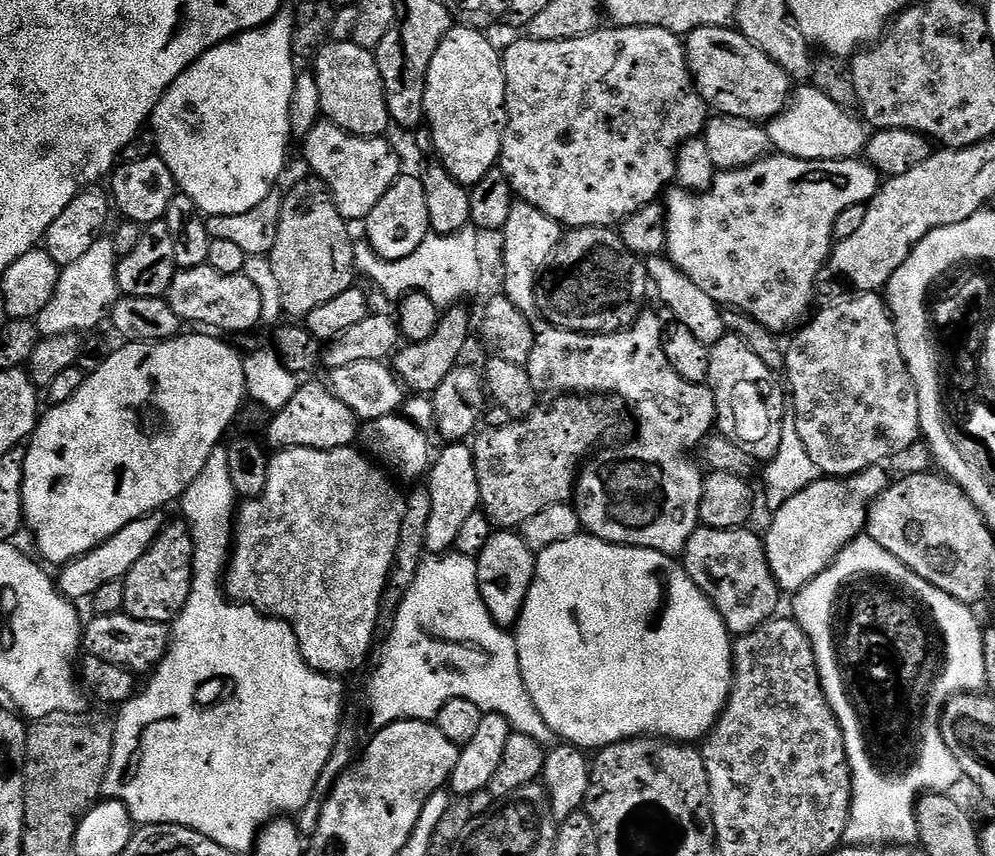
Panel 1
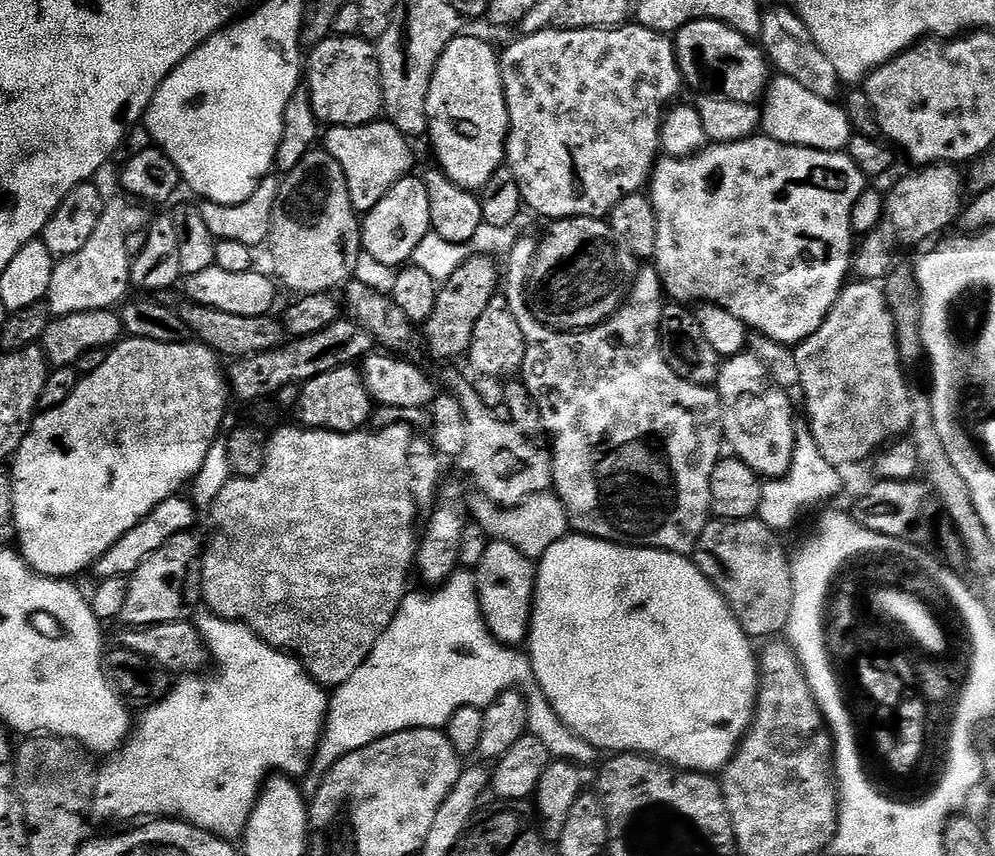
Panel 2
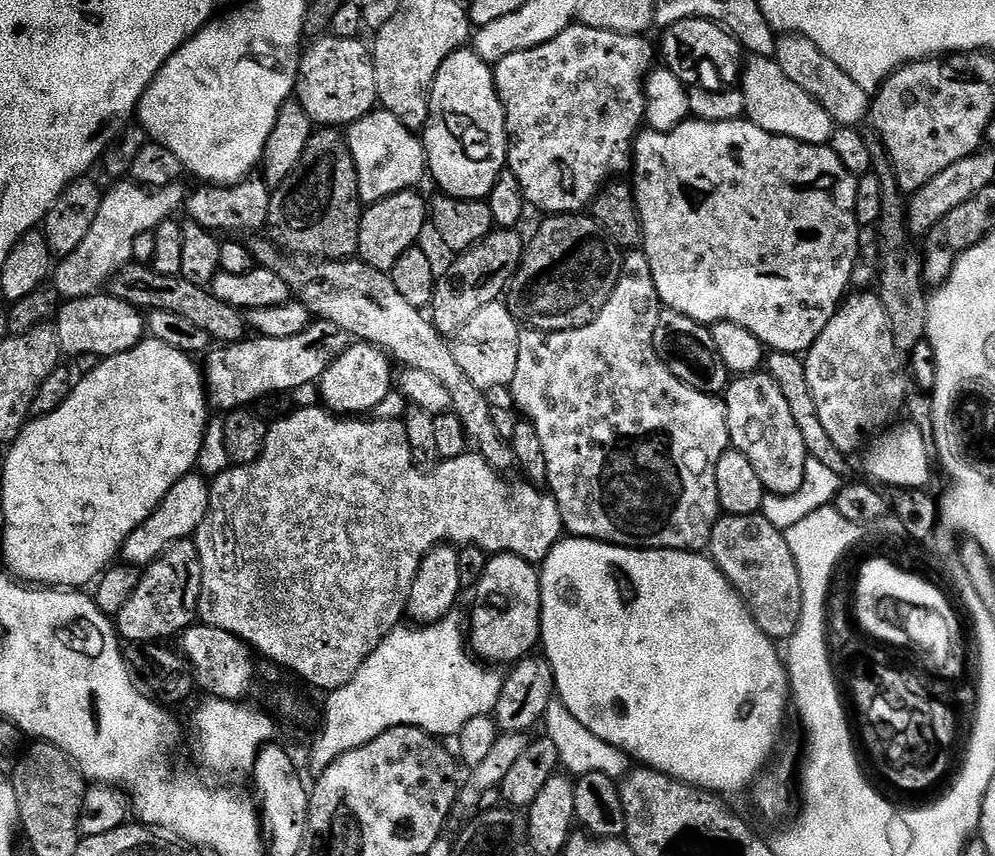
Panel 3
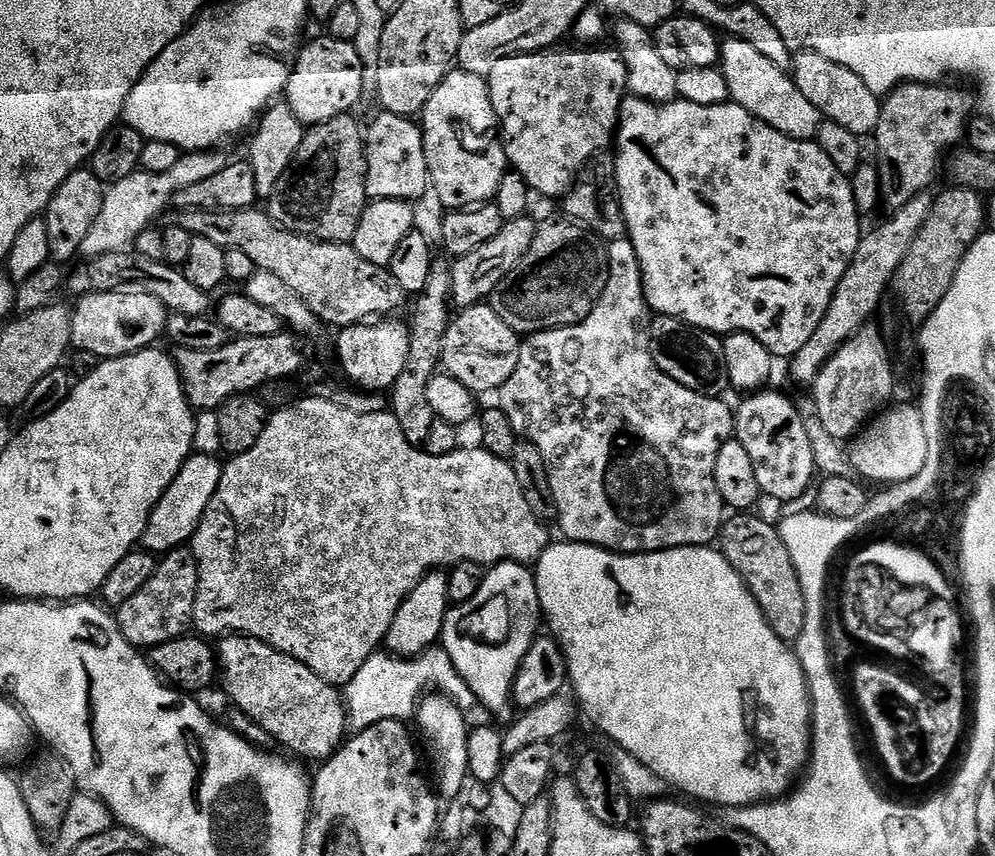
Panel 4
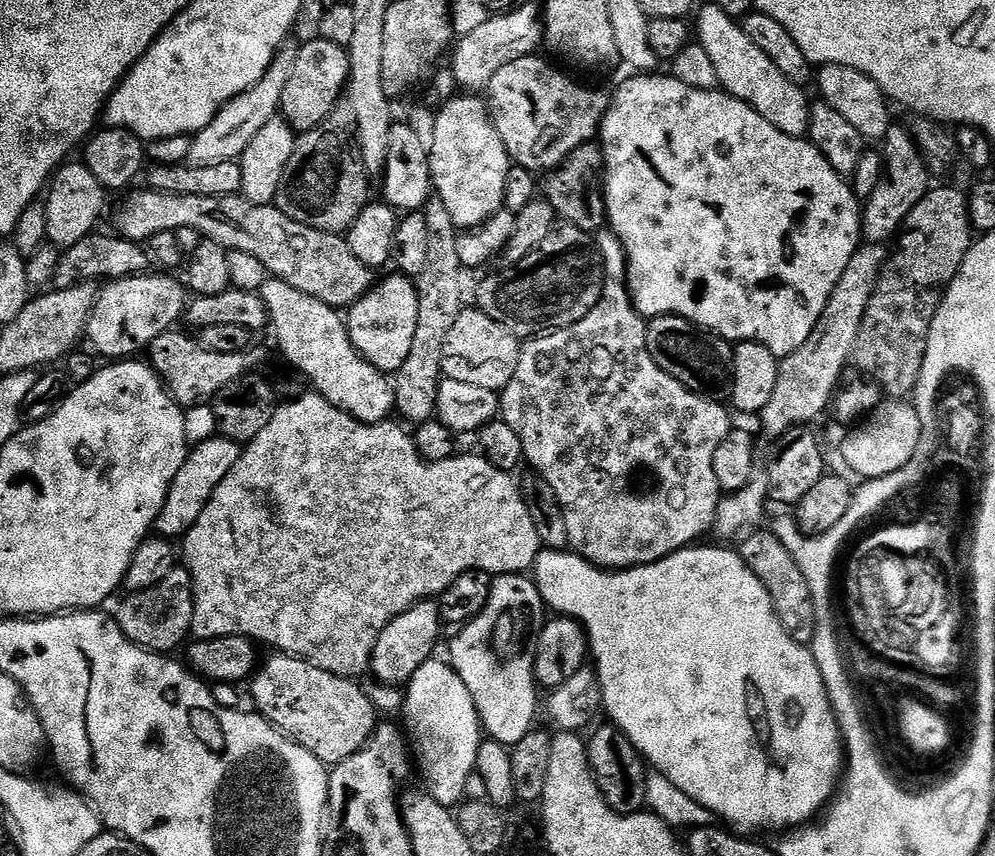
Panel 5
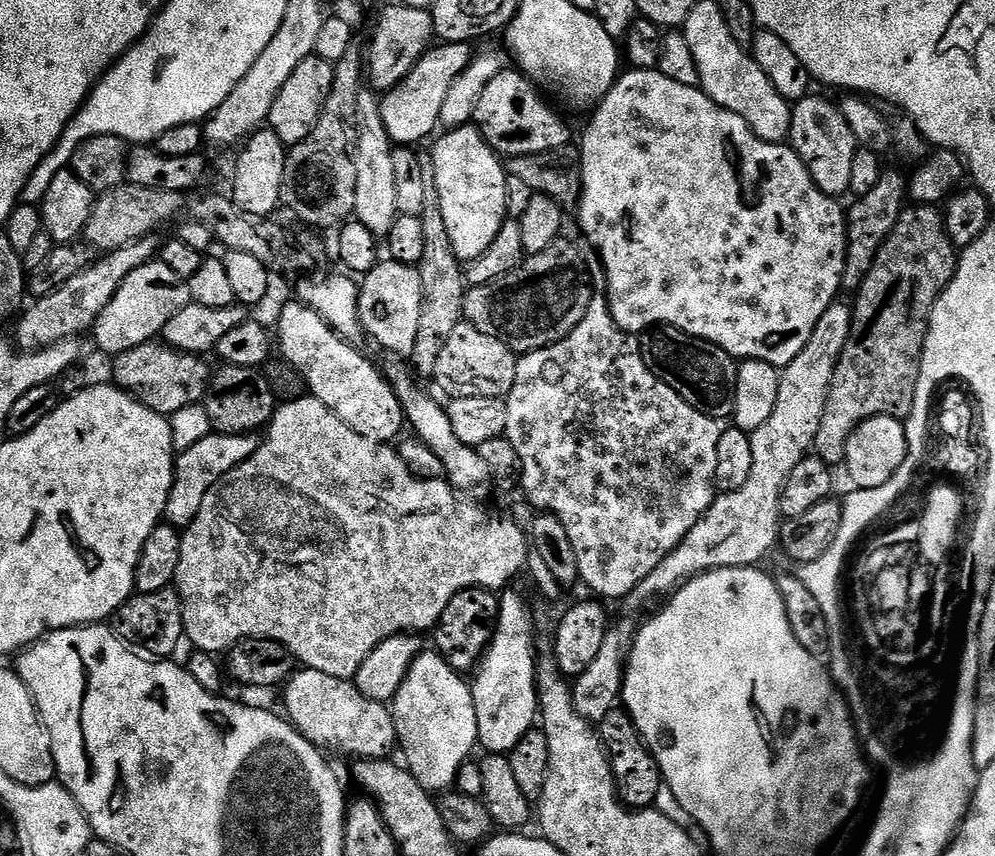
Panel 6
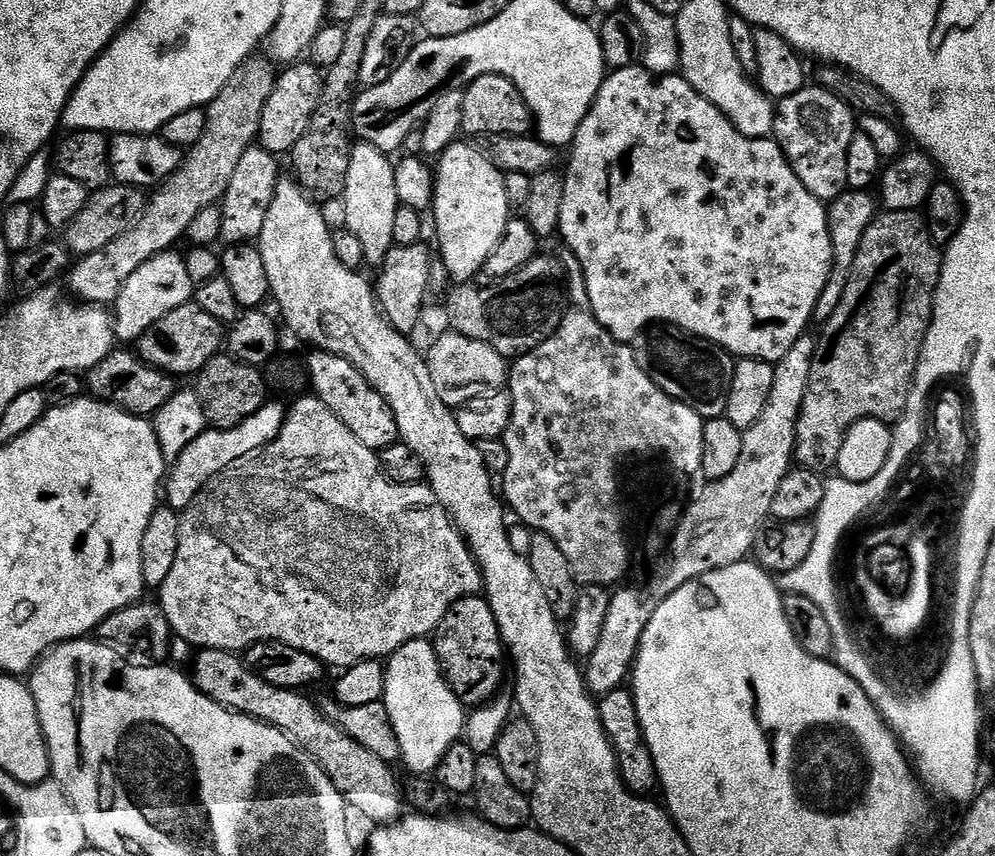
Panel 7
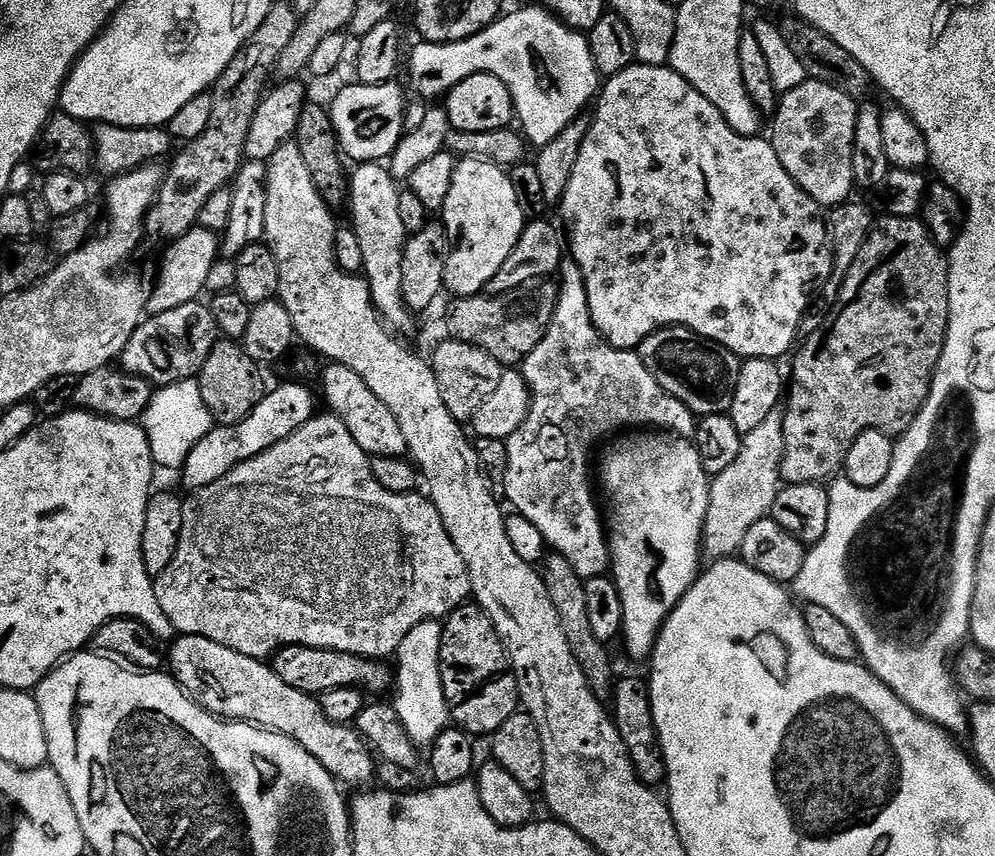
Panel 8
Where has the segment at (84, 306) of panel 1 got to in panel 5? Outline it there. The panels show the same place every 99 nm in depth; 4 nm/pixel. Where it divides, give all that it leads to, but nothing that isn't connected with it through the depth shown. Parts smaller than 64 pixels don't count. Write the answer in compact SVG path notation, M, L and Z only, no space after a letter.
M285 43L276 53L274 62L266 70L263 78L250 90L240 92L233 100L223 104L220 113L206 125L203 130L192 136L192 145L187 163L196 168L202 166L218 166L221 162L239 161L240 155L250 146L250 141L258 135L258 130L266 126L266 122L277 119L282 102L282 94L286 91L286 81L294 70L297 45Z

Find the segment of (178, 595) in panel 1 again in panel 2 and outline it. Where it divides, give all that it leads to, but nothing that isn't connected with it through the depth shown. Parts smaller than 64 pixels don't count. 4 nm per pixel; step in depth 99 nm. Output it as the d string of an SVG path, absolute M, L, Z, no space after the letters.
M195 531L174 534L174 538L170 538L170 542L166 542L166 546L162 546L162 550L154 550L154 554L150 554L150 558L146 558L146 562L142 562L142 566L138 566L136 573L127 577L126 606L122 606L120 615L120 620L127 627L145 628L162 622L191 621L197 615L196 607L201 607L202 604L202 566L204 561L202 559L202 540L200 544L196 535Z

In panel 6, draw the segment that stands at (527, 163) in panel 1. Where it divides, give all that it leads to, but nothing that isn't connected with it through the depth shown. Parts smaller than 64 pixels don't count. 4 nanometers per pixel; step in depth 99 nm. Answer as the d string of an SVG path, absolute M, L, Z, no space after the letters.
M505 70L494 74L494 79L488 83L486 90L482 90L474 124L489 146L501 157L542 154L565 147L569 143L568 128L564 125L563 118L540 95L541 89L519 70Z

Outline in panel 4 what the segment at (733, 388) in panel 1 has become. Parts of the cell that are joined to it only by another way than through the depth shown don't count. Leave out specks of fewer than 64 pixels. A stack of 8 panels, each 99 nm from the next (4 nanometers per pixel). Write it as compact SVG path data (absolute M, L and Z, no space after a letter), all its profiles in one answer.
M768 391L745 395L741 399L744 401L735 405L734 436L742 442L742 446L746 446L746 454L750 454L750 462L754 462L754 475L758 478L761 493L765 497L773 496L781 502L789 502L811 489L818 473L799 407L791 404L782 393Z

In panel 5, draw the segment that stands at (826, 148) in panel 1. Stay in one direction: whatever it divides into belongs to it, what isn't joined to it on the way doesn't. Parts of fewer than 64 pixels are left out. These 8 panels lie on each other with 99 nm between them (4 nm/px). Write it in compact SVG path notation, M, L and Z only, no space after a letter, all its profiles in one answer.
M716 10L713 16L704 24L698 36L699 43L703 44L706 54L710 54L710 62L714 62L714 74L720 79L719 87L727 92L729 96L744 100L770 126L782 130L787 136L807 137L812 122L812 110L810 99L800 89L797 81L790 79L754 42L746 35L743 27L733 17Z

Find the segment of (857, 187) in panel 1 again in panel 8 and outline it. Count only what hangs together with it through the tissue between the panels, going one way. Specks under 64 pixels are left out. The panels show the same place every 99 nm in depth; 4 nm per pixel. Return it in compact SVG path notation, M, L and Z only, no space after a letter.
M637 62L622 70L622 74L607 77L599 89L595 108L596 117L591 117L586 142L582 142L578 163L574 166L574 174L570 174L570 186L566 186L566 194L558 205L558 211L568 223L566 240L570 245L570 256L580 267L592 321L604 339L615 348L636 350L647 336L660 328L679 326L726 346L741 358L779 361L780 356L788 351L791 353L797 347L796 335L808 312L808 299L816 283L824 284L828 279L833 279L834 241L825 209L814 202L810 194L803 192L790 174L786 174L786 166L778 162L771 139L743 136L735 132L726 118L722 118L720 111L706 102L706 98L702 98L702 94L698 94L698 90L694 90L694 86L690 86L690 82L686 82L686 78L682 78L670 66L659 68Z

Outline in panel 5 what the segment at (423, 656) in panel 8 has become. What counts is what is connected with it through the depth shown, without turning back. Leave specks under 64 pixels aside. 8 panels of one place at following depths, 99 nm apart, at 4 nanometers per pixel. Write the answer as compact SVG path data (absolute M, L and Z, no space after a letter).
M433 658L426 661L426 663L418 670L418 674L414 674L414 678L409 680L406 685L406 691L402 696L402 717L403 716L404 720L402 719L402 728L406 733L407 739L410 741L410 752L414 757L415 767L416 764L420 767L420 776L424 779L424 784L422 784L423 791L432 796L434 802L438 802L447 808L455 809L457 805L465 799L466 793L468 792L468 779L476 772L476 759L478 758L478 750L482 743L482 727L480 725L478 710L475 708L474 700L466 688L466 682L462 682L462 678L456 673L456 669L452 667L451 663L444 661L443 664L443 662L440 661L440 658Z

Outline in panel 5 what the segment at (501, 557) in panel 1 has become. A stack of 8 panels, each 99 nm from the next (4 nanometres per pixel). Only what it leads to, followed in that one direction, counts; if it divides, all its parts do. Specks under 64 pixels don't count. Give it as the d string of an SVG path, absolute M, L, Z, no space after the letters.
M500 574L493 579L492 593L484 609L463 625L452 640L450 663L462 682L466 682L485 735L507 748L520 742L535 727L539 694L536 683L536 639L546 623L544 612L546 605L536 588L535 579L524 574Z

